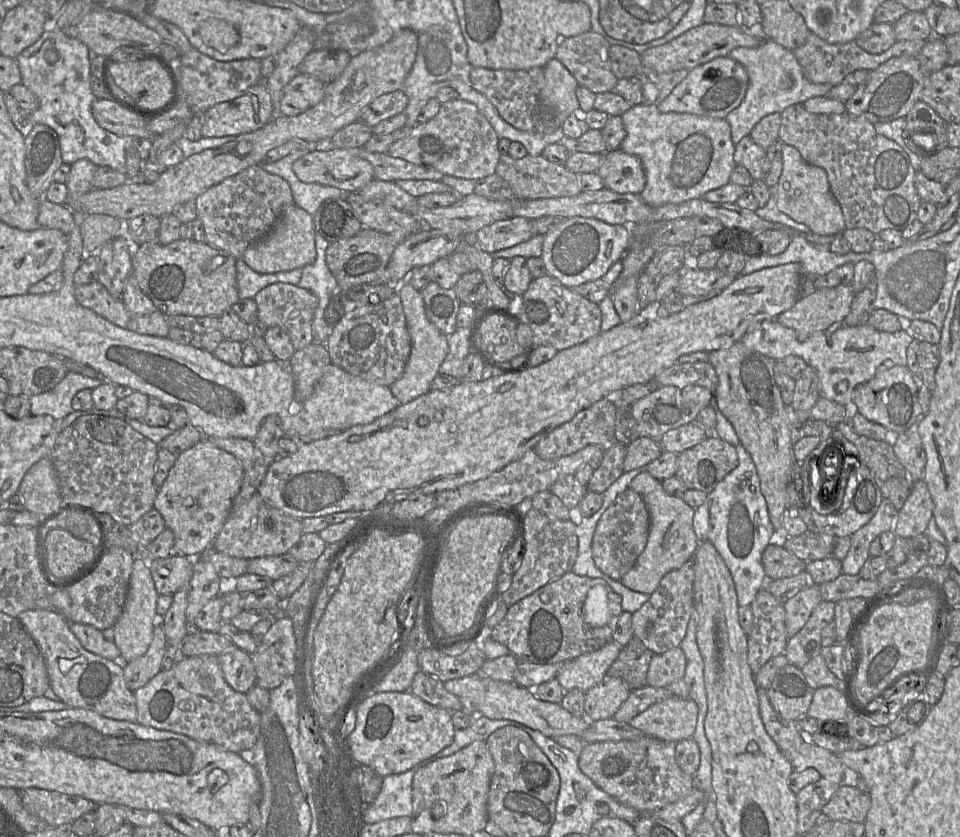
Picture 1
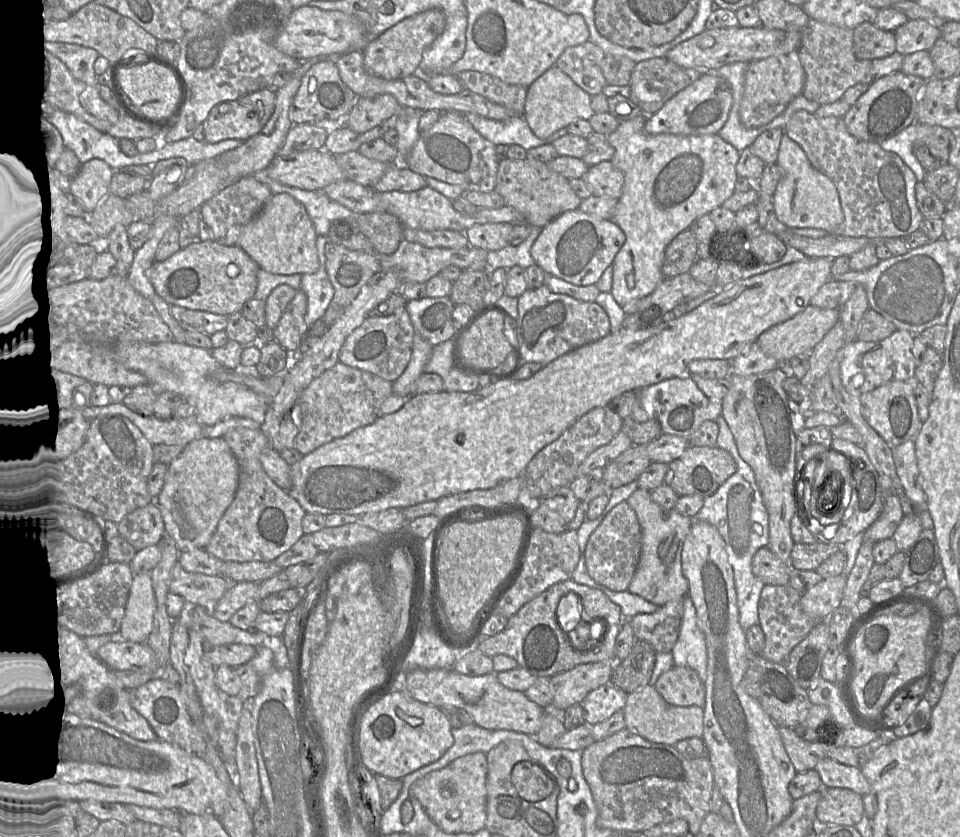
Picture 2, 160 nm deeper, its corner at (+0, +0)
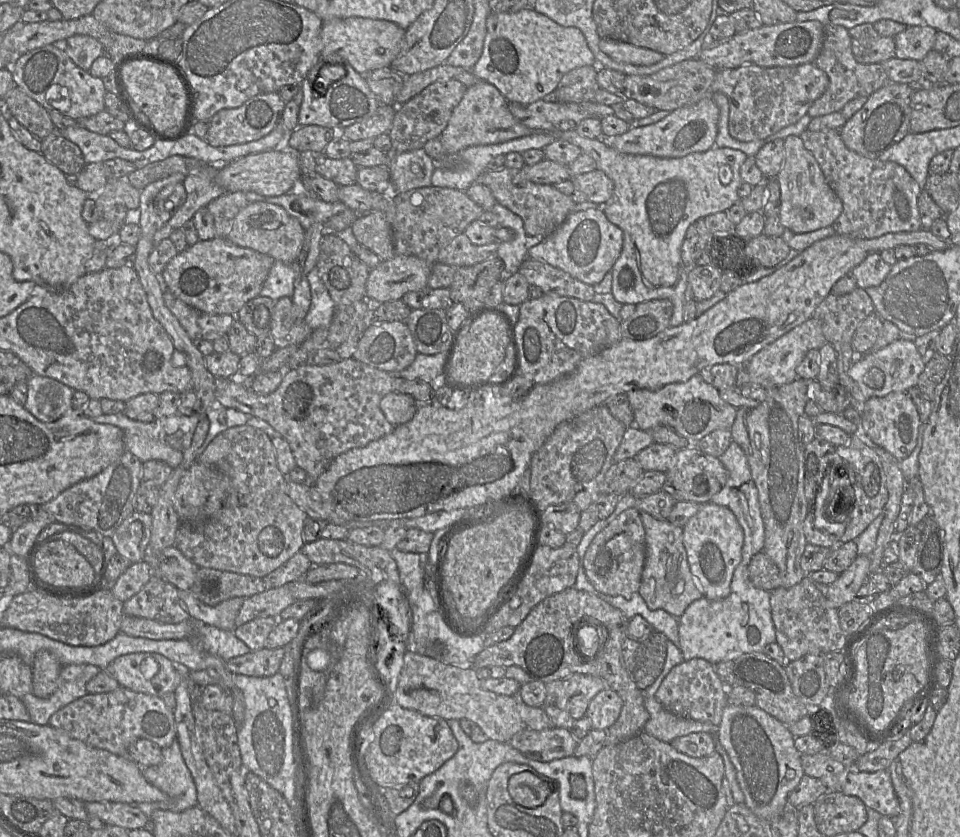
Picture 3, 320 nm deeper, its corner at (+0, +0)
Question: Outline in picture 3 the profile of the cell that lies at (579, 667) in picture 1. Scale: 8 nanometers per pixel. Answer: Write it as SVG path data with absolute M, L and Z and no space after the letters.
M575 673L545 686L543 710L554 727L570 729L585 716L590 701L606 688L606 683L599 677Z

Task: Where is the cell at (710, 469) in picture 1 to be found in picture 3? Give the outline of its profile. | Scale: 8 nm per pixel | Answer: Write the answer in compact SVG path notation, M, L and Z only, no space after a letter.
M696 445L679 449L673 467L666 472L662 490L678 501L690 501L699 504L710 502L726 484L728 472L719 458L704 453Z

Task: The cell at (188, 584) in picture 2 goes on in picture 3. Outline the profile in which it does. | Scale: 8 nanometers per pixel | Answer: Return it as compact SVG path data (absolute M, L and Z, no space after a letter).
M181 591L181 600L190 618L196 623L205 623L225 631L234 632L237 628L235 620L245 598L235 597L216 606L208 606L198 600L191 591Z

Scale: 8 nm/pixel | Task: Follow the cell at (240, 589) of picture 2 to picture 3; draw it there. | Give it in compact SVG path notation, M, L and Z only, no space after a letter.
M287 585L268 589L245 598L235 620L236 626L243 625L259 617L278 617L289 605L297 601Z

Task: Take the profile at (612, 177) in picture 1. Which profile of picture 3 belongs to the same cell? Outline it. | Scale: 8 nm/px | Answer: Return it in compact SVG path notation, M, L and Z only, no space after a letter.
M599 169L571 177L570 180L576 190L586 195L587 201L598 206L605 205L613 196L613 181Z

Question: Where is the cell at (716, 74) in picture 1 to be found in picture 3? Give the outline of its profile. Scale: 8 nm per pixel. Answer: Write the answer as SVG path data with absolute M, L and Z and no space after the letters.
M712 96L677 108L660 121L643 127L631 127L626 133L603 138L613 149L632 155L651 155L660 158L678 158L694 152L704 152L715 146L718 131L719 108Z

